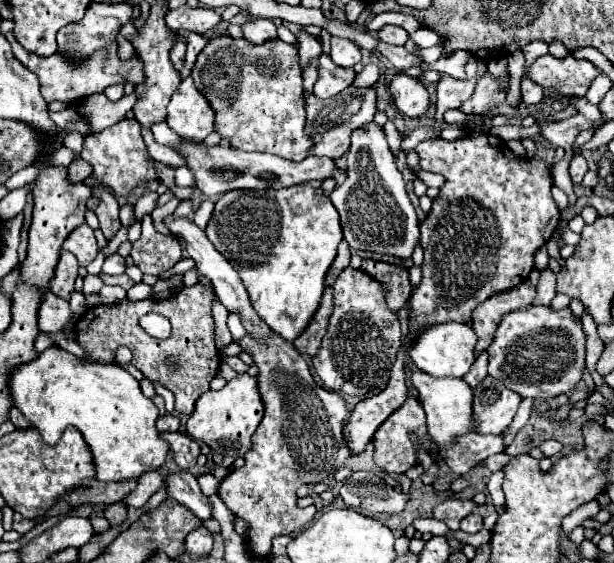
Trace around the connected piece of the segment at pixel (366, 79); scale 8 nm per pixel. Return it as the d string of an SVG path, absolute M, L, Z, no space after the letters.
M367 63L363 67L363 71L357 75L357 79L355 79L353 85L357 85L357 87L369 87L369 85L373 85L379 79L379 75L381 75L379 67L375 63Z

